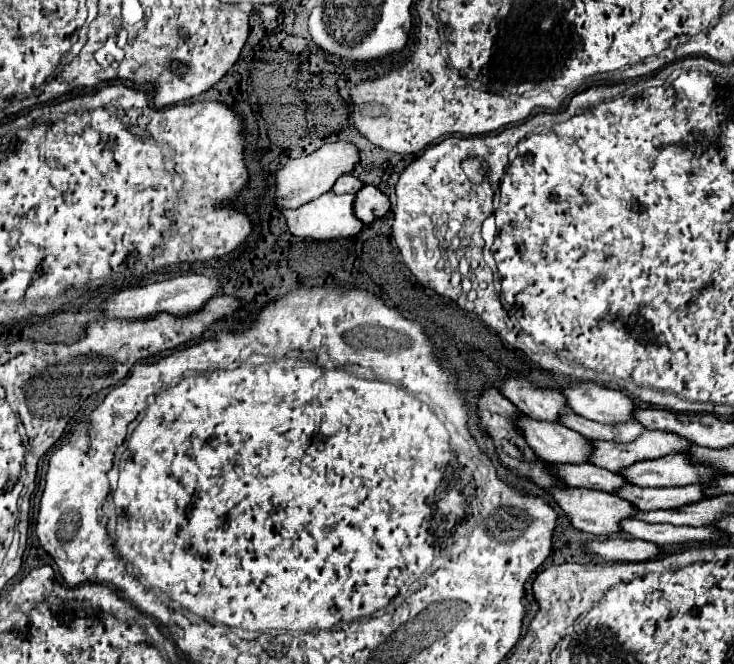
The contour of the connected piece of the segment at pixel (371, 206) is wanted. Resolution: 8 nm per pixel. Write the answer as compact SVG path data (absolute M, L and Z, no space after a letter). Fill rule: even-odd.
M364 185L356 199L354 199L354 211L356 211L356 217L362 221L362 223L372 223L374 219L378 217L384 217L390 209L390 201L388 197L376 189L374 185Z

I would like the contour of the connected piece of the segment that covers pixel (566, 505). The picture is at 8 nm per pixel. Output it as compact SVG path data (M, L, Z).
M552 487L552 491L546 491L546 493L562 509L562 513L568 517L572 527L576 527L578 531L584 531L584 533L592 533L592 535L618 533L620 531L618 523L638 511L628 501L624 501L616 495L604 493L604 491L594 491L594 489L584 489L584 487Z

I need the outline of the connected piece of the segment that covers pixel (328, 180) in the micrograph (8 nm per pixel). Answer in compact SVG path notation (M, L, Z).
M330 143L330 145L322 145L318 151L314 151L312 155L306 157L298 157L298 159L290 159L284 167L280 167L276 171L276 207L278 209L296 209L316 197L320 197L322 193L330 191L334 181L344 175L350 173L354 169L354 165L358 163L358 149L352 143Z

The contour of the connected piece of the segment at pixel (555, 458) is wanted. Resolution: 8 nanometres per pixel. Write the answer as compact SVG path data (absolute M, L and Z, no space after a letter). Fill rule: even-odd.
M520 413L520 433L546 463L588 463L592 453L592 445L584 435L560 423L528 419L524 413Z

